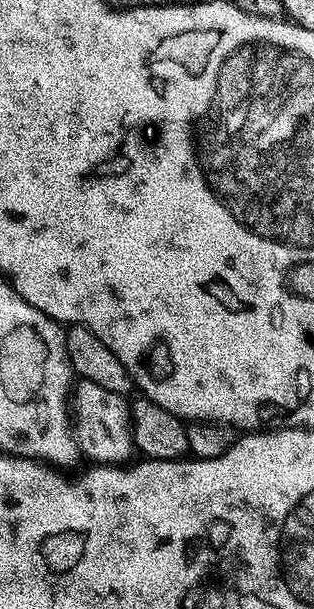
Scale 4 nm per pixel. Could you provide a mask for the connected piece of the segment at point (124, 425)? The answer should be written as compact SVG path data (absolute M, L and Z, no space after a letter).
M79 380L72 389L72 428L83 458L91 457L91 462L104 465L121 465L135 456L134 437L130 433L130 405L127 398L116 391L108 391L91 381Z

